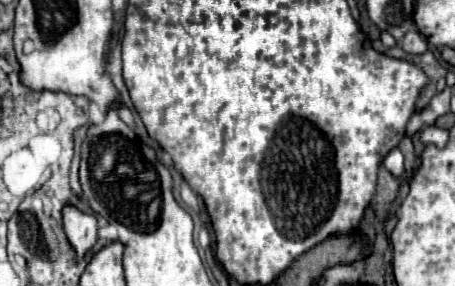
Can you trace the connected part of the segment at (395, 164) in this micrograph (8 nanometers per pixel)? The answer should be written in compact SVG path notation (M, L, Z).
M392 149L386 159L384 159L384 167L394 175L394 177L402 177L404 175L404 155L400 149Z

